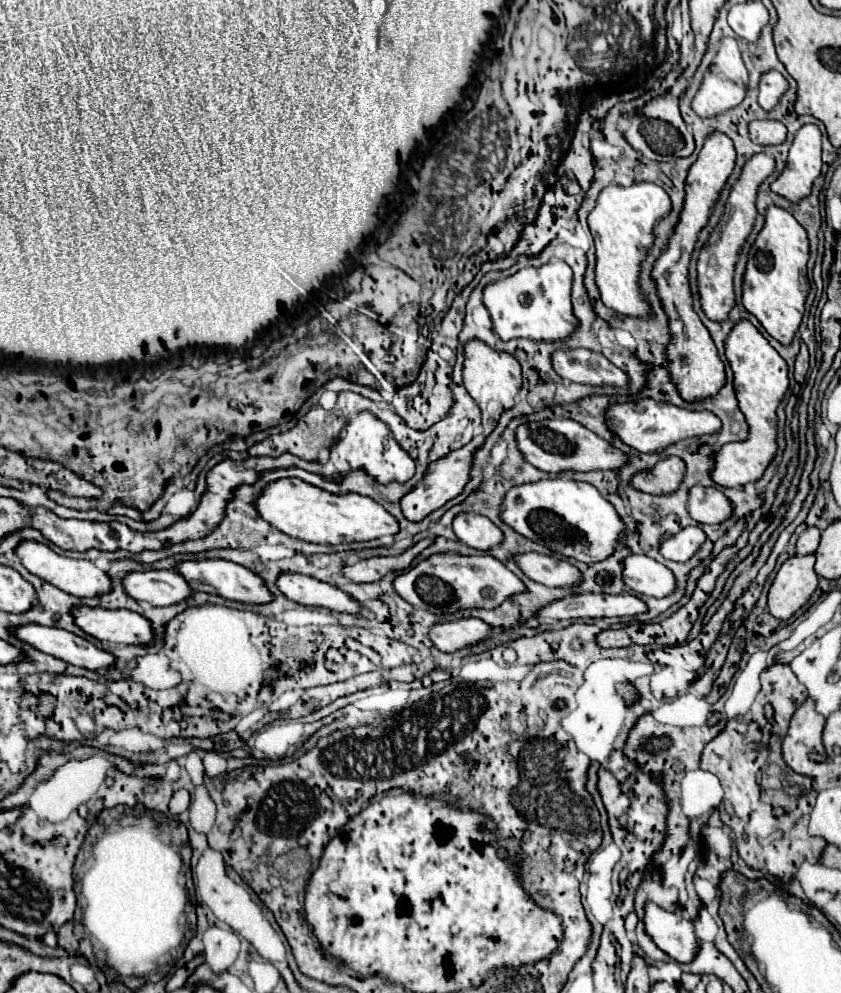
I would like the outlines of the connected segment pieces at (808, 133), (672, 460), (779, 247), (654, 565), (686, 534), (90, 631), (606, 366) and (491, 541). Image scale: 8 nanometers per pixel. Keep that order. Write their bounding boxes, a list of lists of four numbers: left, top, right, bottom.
[[771,125,821,201],[631,457,685,495],[743,205,809,345],[623,555,675,597],[659,527,705,561],[71,605,151,645],[551,349,627,387],[453,513,503,551]]

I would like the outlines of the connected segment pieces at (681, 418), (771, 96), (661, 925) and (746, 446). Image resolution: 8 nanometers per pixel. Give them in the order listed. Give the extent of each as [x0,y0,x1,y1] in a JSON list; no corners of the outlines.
[[607,397,721,453],[759,71,789,111],[645,903,697,963],[711,321,789,487]]

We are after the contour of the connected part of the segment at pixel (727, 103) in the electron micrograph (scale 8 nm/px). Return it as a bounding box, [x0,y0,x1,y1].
[691,37,749,117]

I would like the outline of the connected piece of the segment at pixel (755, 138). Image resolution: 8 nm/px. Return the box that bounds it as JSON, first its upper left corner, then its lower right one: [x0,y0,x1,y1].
[749,119,787,145]

